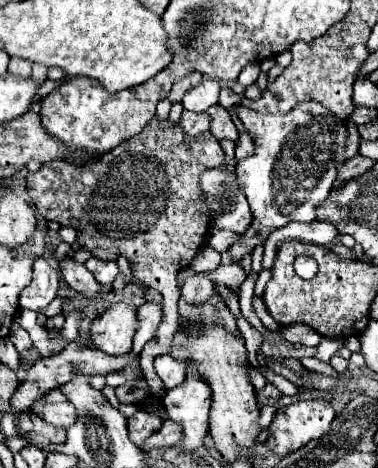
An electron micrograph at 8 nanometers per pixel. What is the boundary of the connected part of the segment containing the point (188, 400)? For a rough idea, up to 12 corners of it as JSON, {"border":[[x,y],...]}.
{"border":[[194,367],[164,395],[168,417],[184,427],[180,445],[208,435],[212,389]]}

